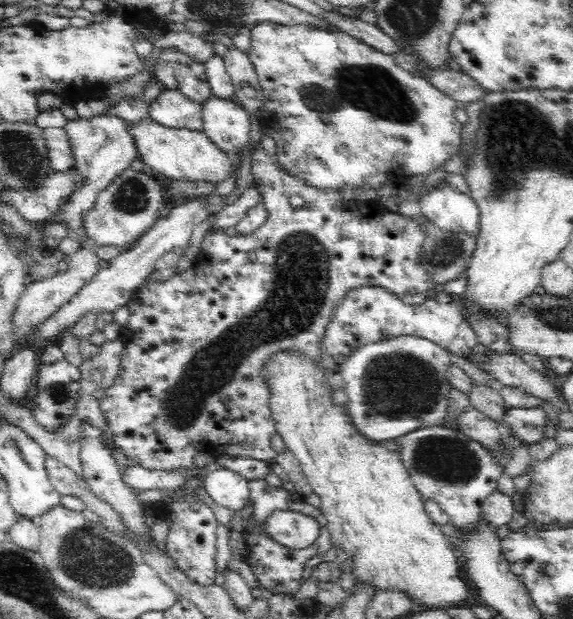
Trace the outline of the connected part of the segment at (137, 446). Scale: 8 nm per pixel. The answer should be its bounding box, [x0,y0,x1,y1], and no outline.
[100,142,434,588]

